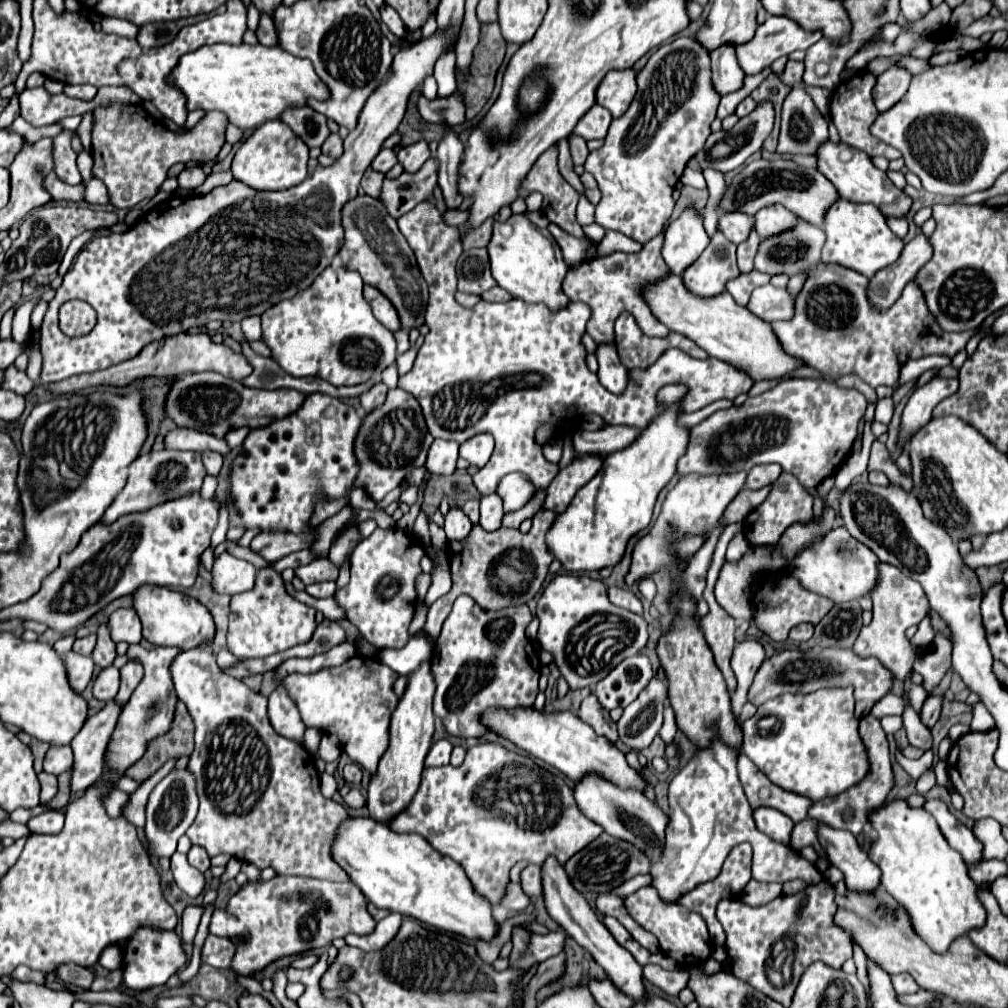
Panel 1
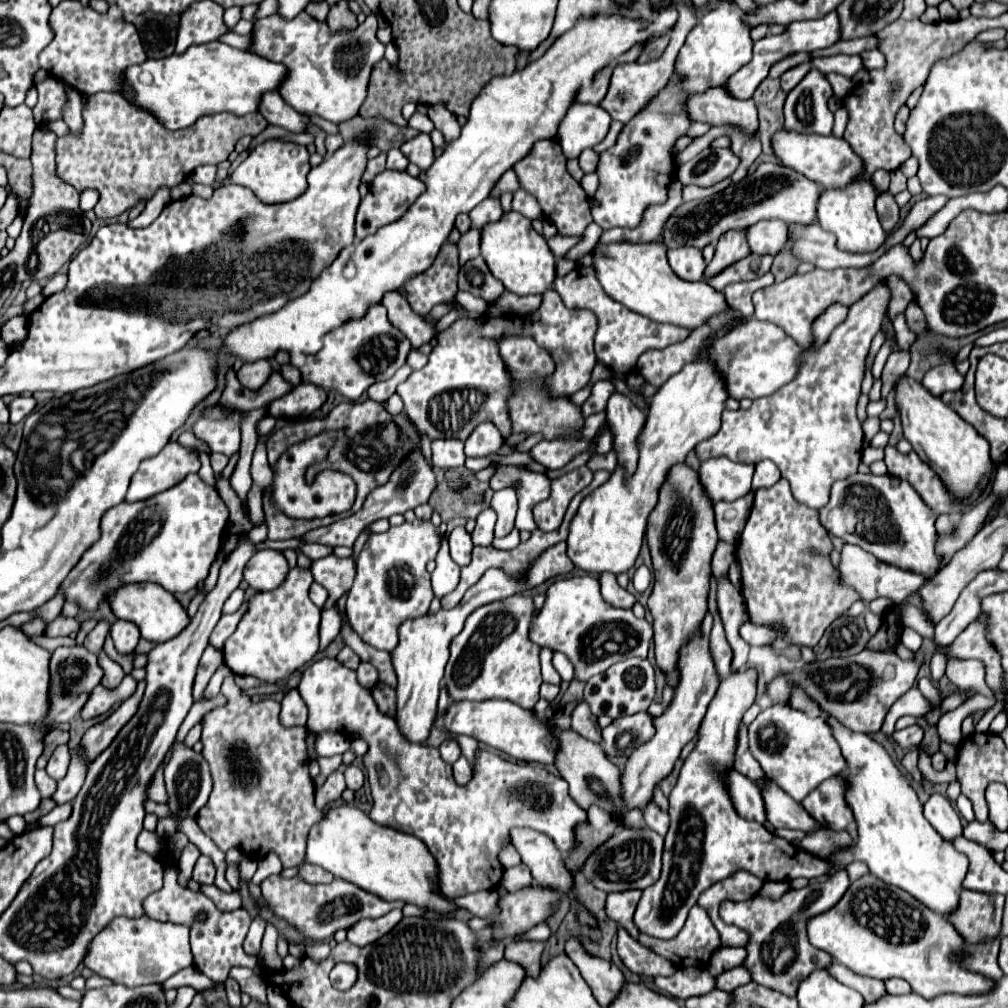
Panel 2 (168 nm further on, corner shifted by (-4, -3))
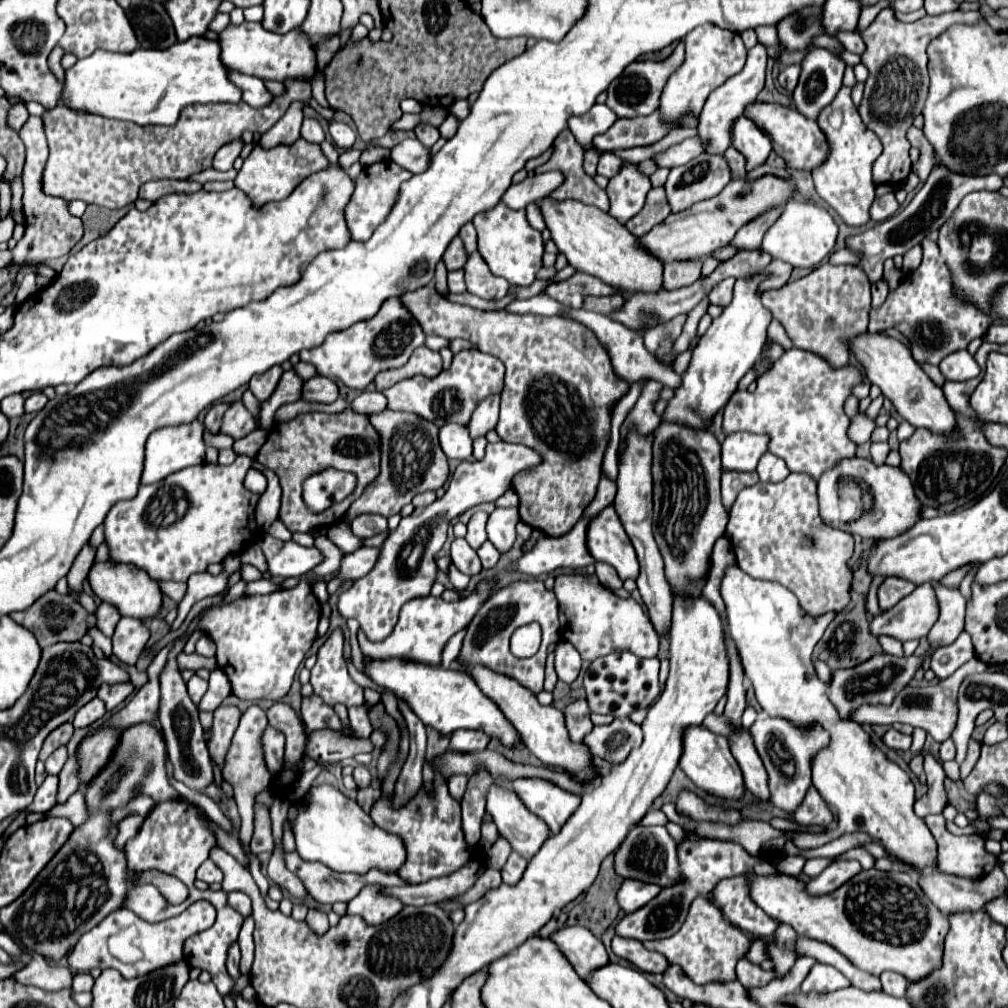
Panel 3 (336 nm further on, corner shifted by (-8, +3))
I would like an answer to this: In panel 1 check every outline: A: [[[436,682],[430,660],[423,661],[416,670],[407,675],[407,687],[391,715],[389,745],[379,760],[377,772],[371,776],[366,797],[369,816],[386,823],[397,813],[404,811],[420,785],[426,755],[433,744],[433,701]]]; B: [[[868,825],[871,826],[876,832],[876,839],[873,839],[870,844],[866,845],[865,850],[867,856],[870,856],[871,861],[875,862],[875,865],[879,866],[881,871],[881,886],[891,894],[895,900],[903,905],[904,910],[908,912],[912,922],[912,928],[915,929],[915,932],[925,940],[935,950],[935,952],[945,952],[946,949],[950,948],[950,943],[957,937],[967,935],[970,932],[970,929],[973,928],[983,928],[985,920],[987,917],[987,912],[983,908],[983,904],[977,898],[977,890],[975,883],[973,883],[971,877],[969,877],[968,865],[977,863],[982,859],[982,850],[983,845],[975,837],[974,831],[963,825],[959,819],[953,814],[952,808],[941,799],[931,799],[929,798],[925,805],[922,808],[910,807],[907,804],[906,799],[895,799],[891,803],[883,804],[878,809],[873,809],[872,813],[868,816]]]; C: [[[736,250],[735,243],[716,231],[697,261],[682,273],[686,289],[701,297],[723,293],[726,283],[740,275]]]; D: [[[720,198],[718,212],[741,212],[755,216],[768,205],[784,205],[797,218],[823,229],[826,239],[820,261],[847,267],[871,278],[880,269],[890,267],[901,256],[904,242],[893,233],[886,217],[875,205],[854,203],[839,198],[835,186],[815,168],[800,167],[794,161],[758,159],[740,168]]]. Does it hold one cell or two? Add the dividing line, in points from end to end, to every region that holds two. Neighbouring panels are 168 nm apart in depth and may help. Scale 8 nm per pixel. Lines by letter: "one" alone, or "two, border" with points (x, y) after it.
A: one
B: two, border (922, 808), (934, 819), (943, 838), (961, 855), (967, 865)
C: one
D: two, border (838, 197), (825, 211), (822, 228)

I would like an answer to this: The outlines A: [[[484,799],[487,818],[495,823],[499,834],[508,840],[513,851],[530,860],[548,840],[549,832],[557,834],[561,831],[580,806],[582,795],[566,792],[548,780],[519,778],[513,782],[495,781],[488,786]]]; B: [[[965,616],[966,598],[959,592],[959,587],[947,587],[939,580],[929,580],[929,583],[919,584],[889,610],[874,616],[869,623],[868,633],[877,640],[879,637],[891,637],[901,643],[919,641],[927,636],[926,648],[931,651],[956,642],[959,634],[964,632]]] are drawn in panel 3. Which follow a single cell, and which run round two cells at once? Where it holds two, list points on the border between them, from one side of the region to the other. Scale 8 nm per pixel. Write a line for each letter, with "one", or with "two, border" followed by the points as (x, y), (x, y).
A: two, border (493, 783), (497, 783), (503, 788), (512, 789), (550, 831)
B: two, border (927, 583), (932, 587), (939, 606), (938, 616), (927, 635)

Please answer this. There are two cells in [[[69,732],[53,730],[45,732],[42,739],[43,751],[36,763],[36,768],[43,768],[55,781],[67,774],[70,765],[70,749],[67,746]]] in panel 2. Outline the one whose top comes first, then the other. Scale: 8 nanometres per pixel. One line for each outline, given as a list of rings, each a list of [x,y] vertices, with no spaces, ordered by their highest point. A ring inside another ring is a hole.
[[[53,730],[51,732],[45,732],[42,739],[43,751],[36,763],[36,768],[43,768],[47,766],[49,758],[53,755],[53,751],[57,749],[59,745],[67,744],[69,741],[69,732],[64,730]]]
[[[67,744],[59,745],[49,758],[45,770],[55,781],[59,781],[67,774],[70,765],[70,749]]]

